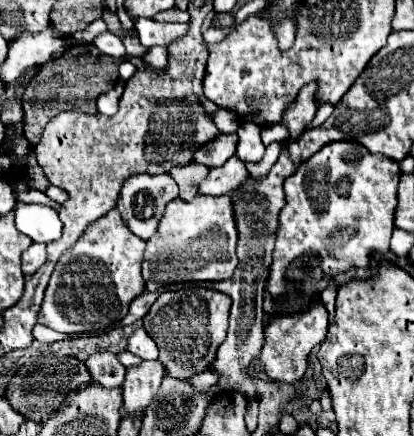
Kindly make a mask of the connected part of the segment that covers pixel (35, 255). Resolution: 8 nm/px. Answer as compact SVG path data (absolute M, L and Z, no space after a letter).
M32 244L24 254L22 254L22 272L34 274L46 260L46 246L44 244Z

